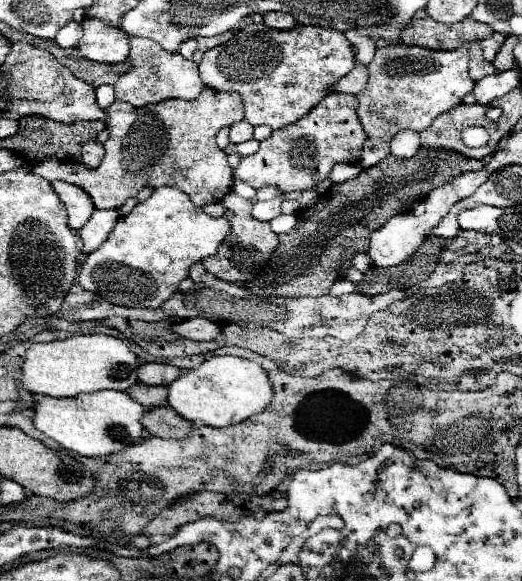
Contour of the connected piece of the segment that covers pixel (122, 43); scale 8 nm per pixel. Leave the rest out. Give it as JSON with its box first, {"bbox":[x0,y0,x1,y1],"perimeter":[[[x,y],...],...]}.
{"bbox":[77,17,129,63],"perimeter":[[[85,17],[81,23],[83,37],[77,45],[83,57],[99,63],[121,63],[129,57],[129,35],[107,21]]]}

